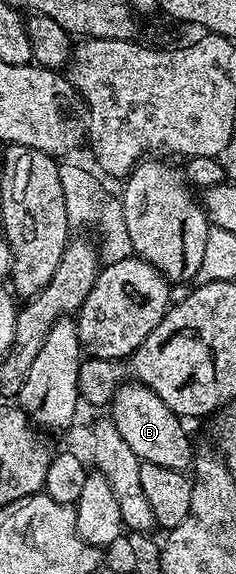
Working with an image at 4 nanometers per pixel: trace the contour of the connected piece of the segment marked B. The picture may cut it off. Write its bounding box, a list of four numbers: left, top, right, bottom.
[109,382,193,470]

